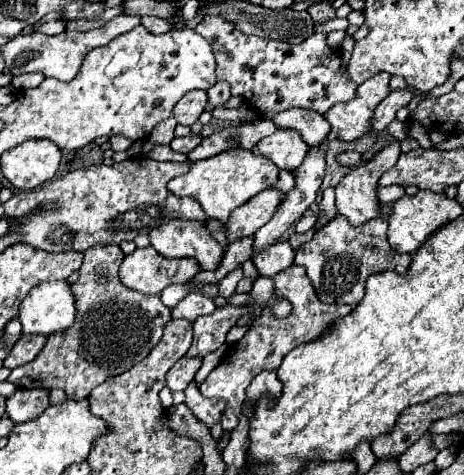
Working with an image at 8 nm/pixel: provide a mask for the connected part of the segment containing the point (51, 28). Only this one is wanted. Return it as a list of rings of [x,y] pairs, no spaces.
[[[57,19],[57,21],[47,21],[47,23],[41,23],[35,27],[35,31],[41,31],[41,33],[47,33],[47,35],[55,35],[55,33],[61,33],[63,31],[63,21]]]

